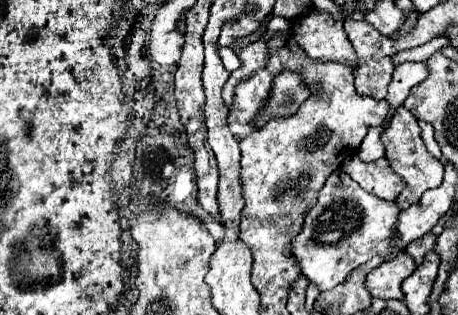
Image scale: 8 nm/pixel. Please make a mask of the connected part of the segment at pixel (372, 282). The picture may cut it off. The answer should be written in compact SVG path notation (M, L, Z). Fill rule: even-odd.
M399 251L395 259L381 263L367 275L367 289L371 297L379 299L403 299L401 283L415 271L415 261L405 251Z

